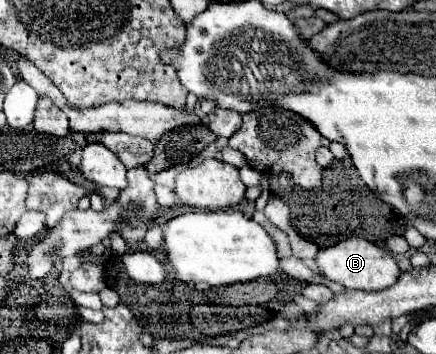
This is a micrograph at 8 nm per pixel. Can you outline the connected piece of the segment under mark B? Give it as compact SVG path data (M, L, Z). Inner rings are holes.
M349 237L333 247L321 249L315 257L319 273L339 285L343 285L345 289L363 289L363 291L381 291L387 289L389 285L393 285L399 277L399 267L395 263L395 259L391 257L391 253L387 253L385 249L377 247L375 243L361 239L361 237Z

